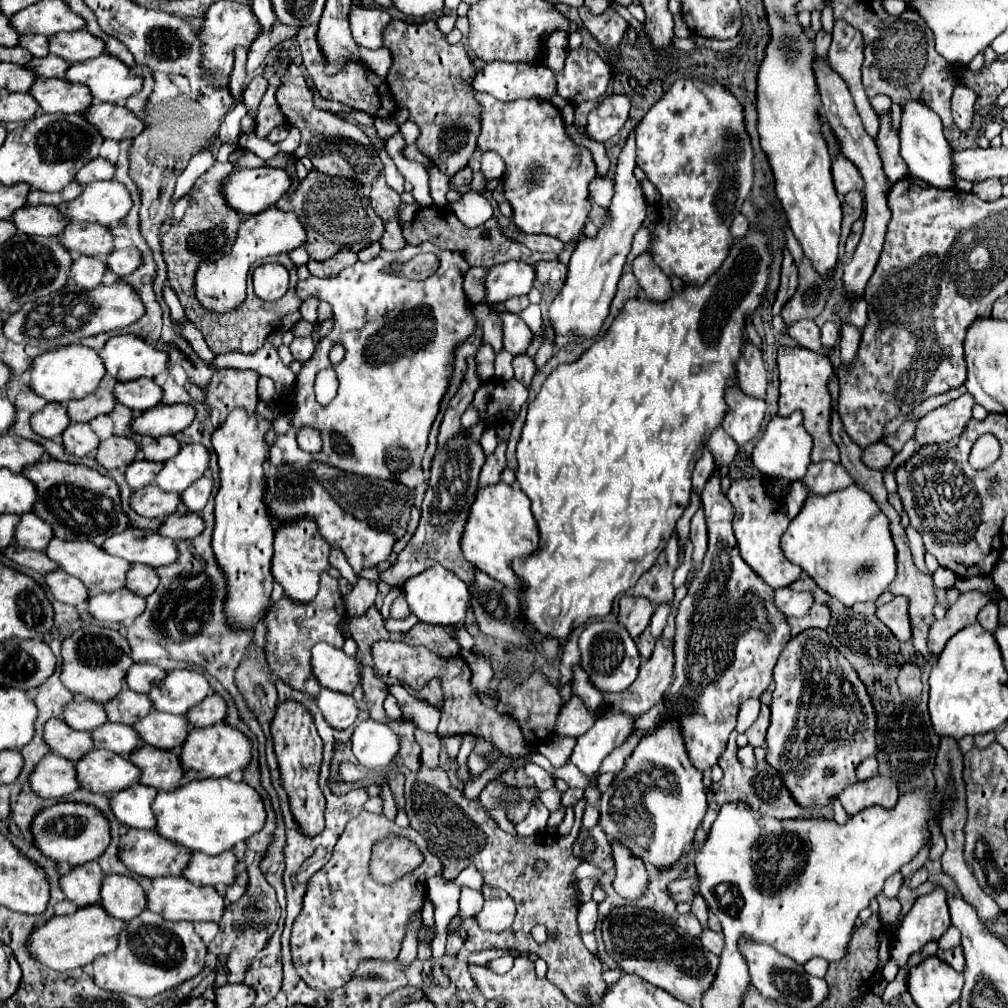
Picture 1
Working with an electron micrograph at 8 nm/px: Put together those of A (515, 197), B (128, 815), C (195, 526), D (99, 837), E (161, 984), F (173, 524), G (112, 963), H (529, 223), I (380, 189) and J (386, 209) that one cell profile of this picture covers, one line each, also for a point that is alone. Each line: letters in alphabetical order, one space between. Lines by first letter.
A H
B
C F
D
E G
I J

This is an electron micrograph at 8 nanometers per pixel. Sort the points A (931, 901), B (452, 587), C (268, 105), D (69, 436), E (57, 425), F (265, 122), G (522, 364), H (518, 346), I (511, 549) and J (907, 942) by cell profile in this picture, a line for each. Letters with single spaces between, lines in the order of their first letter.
A J
B
C F
D
E
G
H
I

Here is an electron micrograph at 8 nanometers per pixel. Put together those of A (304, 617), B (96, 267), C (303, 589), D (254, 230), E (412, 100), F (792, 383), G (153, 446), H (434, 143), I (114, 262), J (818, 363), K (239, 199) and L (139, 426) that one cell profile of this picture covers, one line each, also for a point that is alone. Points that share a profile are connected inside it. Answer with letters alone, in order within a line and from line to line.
A
B
C
D
E H
F J
G
I
K
L

